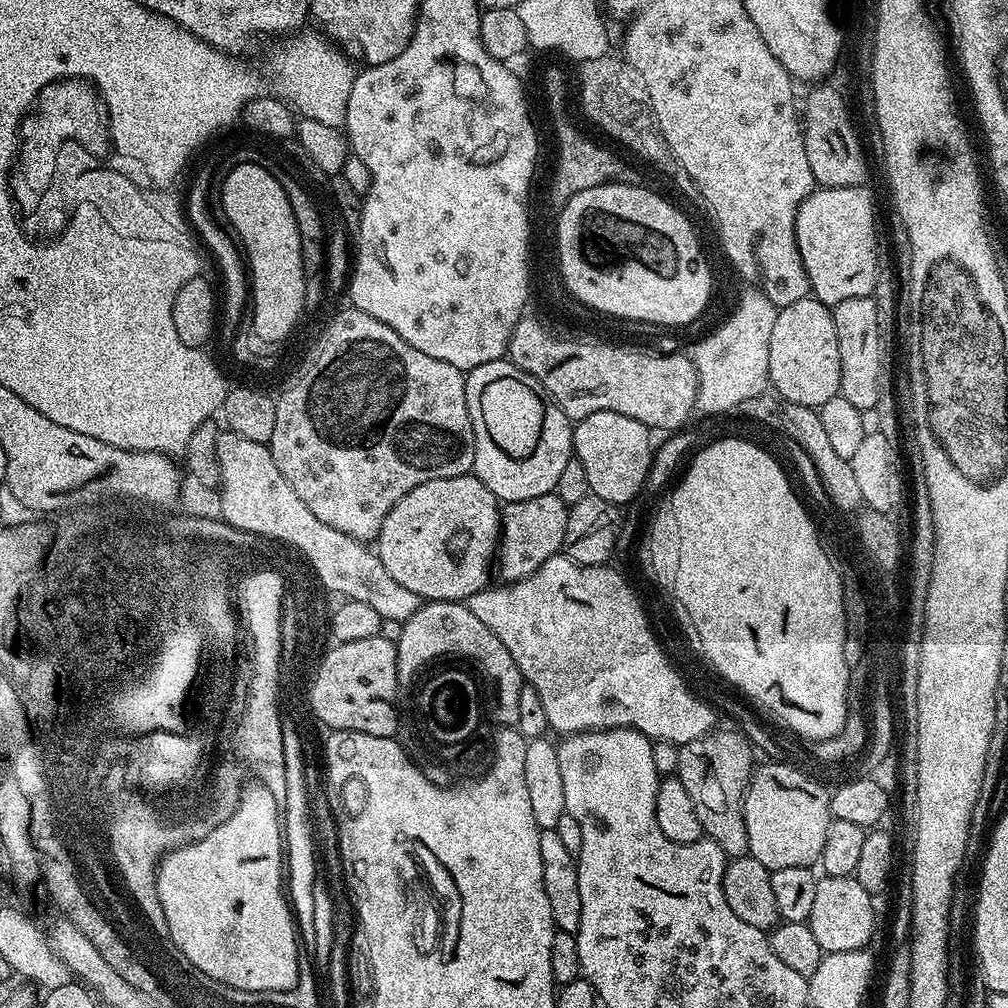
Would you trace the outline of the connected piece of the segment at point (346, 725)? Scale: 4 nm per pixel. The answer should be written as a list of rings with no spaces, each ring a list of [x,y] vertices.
[[[380,635],[374,638],[362,638],[358,642],[348,642],[348,646],[341,648],[338,644],[329,647],[319,657],[324,667],[320,677],[311,677],[312,694],[310,690],[310,712],[317,716],[328,730],[342,732],[361,732],[375,736],[395,737],[396,733],[396,645],[391,640]]]

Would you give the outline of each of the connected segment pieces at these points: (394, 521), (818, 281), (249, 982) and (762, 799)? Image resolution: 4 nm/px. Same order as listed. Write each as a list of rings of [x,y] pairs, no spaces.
[[[475,474],[422,482],[406,493],[386,514],[374,541],[376,557],[382,562],[386,574],[398,582],[398,586],[406,586],[406,590],[410,590],[410,594],[418,594],[421,601],[466,602],[483,588],[489,587],[488,568],[490,572],[498,547],[501,511],[496,496],[482,486]]]
[[[868,186],[817,187],[796,215],[796,241],[811,295],[823,304],[862,298],[874,290],[878,236],[876,204]]]
[[[262,782],[256,785],[245,787],[241,794],[241,805],[238,810],[222,826],[210,830],[206,838],[196,840],[193,844],[186,845],[184,848],[176,848],[167,853],[159,862],[157,869],[156,894],[161,900],[162,911],[165,914],[166,926],[169,930],[169,937],[172,939],[177,949],[202,970],[202,974],[210,974],[218,982],[226,986],[234,986],[238,990],[254,990],[264,992],[267,988],[292,989],[292,980],[296,980],[296,948],[292,948],[292,928],[288,928],[288,916],[284,912],[284,904],[280,904],[280,892],[276,892],[276,810],[272,807],[274,794]]]
[[[764,762],[764,765],[757,767],[752,773],[752,779],[748,782],[748,789],[744,791],[744,821],[746,822],[746,838],[748,839],[748,855],[752,856],[762,866],[766,866],[769,872],[774,870],[786,870],[786,866],[802,866],[803,868],[812,868],[819,861],[822,854],[822,846],[826,844],[826,830],[833,822],[832,801],[830,799],[829,789],[824,789],[820,785],[821,781],[815,776],[809,776],[806,772],[799,772],[788,764],[778,764],[775,762]]]

